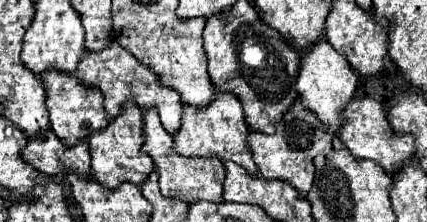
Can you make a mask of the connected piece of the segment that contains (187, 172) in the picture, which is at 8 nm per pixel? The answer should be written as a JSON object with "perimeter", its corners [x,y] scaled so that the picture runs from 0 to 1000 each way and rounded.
{"perimeter":[[[349,491],[335,509],[340,536],[340,653],[335,689],[344,689],[372,770],[372,842],[382,887],[405,896],[419,887],[438,923],[452,923],[457,905],[494,905],[494,914],[522,914],[522,815],[527,815],[527,743],[508,707],[471,707],[471,716],[443,716],[410,689],[405,617],[382,581],[372,518],[363,491]]]}

